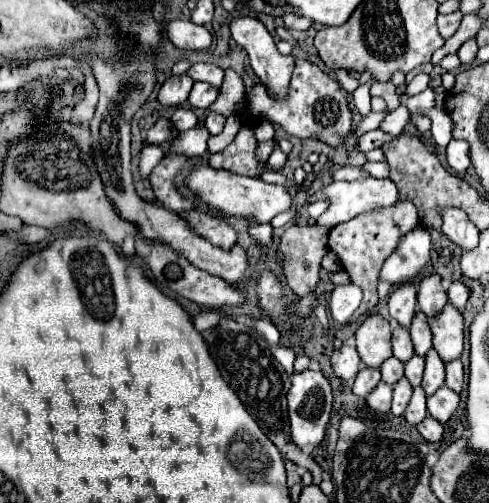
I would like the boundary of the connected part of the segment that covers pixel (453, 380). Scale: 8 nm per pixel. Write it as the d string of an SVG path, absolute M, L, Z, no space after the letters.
M457 359L457 361L451 361L447 363L447 379L445 379L445 385L449 389L453 389L455 393L461 393L463 391L463 385L465 385L465 371L463 371L463 363Z

